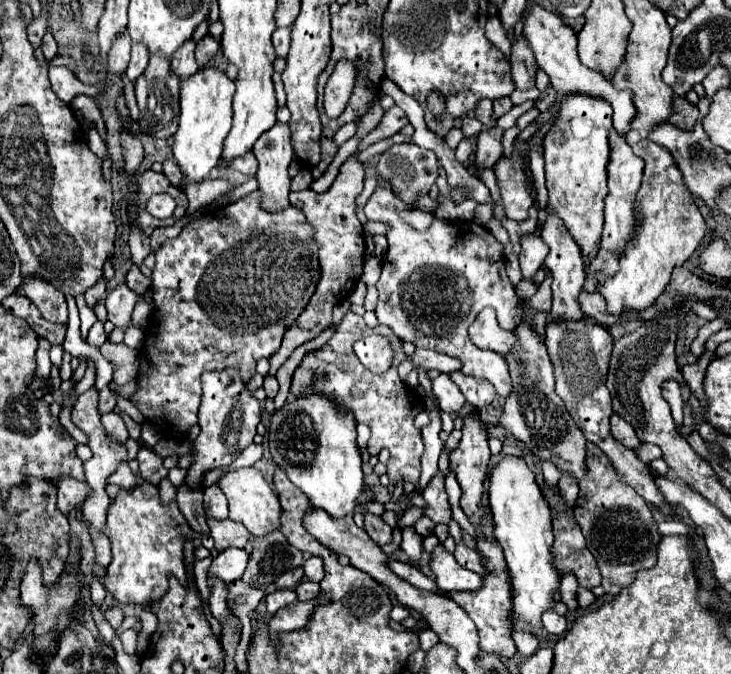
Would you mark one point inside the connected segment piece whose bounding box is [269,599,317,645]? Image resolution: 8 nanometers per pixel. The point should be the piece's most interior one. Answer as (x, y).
(288, 619)

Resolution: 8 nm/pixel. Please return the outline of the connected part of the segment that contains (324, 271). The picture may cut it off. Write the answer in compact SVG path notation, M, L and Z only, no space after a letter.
M353 153L339 169L337 179L333 181L333 185L329 187L327 193L317 195L311 189L293 193L293 197L297 201L303 201L303 213L307 217L307 223L313 227L313 239L319 247L319 265L321 265L321 279L319 285L315 289L315 295L311 297L309 305L305 307L305 311L299 315L299 319L285 331L281 349L271 355L269 363L268 375L273 377L277 373L277 369L289 359L289 355L303 345L309 339L315 339L323 329L327 329L331 325L331 309L333 305L345 301L351 291L355 289L357 281L361 279L363 273L363 257L365 257L365 235L363 235L363 227L357 219L355 213L355 197L361 193L363 189L363 177L365 177L365 169L363 163L359 161L359 153Z

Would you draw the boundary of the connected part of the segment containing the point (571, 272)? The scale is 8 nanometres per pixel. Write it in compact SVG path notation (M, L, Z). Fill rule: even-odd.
M545 207L545 213L547 213L547 219L545 219L545 225L541 229L541 239L549 247L545 267L553 273L553 285L551 285L551 289L553 289L553 307L551 307L551 315L567 317L567 319L581 319L583 311L581 311L577 299L579 299L579 293L583 291L583 281L585 281L583 255L581 255L579 245L575 243L575 239L571 239L571 233L563 225L563 221L549 207Z

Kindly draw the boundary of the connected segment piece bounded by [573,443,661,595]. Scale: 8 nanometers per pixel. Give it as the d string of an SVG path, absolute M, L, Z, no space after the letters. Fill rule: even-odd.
M587 443L587 467L589 475L579 483L581 491L573 515L587 539L589 551L593 557L597 557L605 593L617 595L627 583L631 583L639 569L655 563L661 535L657 533L657 525L647 501L629 485L619 483L609 457L605 457L605 453L593 443Z

